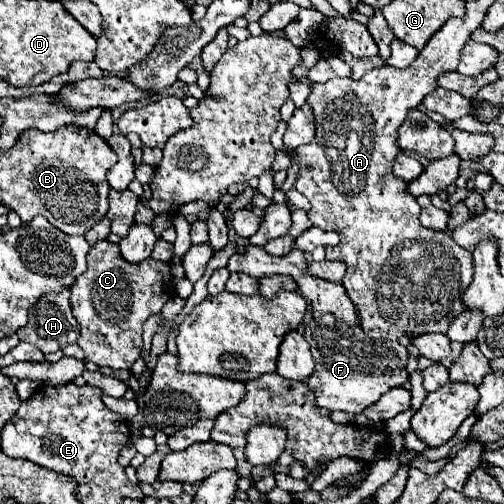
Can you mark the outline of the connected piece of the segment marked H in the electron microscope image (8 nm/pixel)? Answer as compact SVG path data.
M70 289L58 295L42 297L32 309L28 323L18 331L20 341L36 345L42 353L62 351L66 345L76 343L80 327L70 311Z

